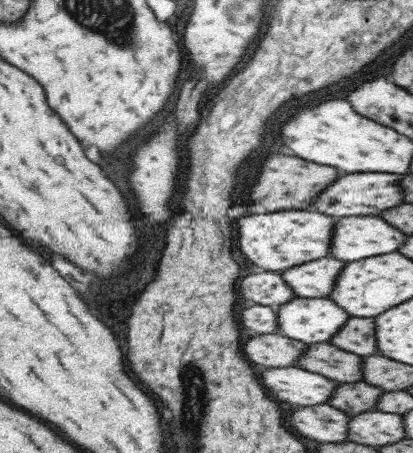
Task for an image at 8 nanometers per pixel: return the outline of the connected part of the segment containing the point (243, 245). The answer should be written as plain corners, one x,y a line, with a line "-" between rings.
313,209
275,211
237,219
237,249
258,271
281,272
294,265
329,256
335,217

